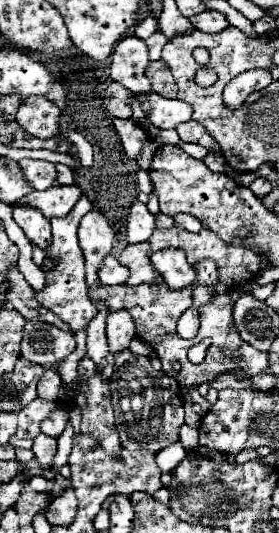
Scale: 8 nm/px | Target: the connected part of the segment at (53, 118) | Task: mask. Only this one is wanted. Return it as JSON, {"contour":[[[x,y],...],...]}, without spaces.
{"contour":[[[30,96],[22,102],[18,124],[36,138],[52,138],[60,134],[60,108],[44,96]]]}

